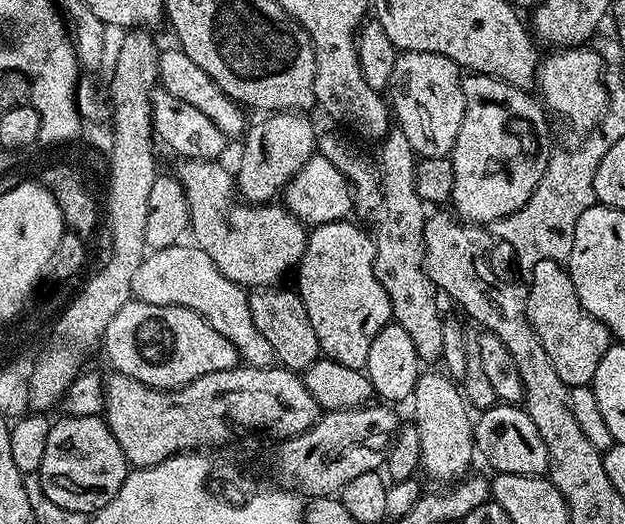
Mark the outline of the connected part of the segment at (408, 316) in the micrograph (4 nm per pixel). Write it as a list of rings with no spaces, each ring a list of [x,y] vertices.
[[[398,129],[389,130],[379,140],[378,147],[383,214],[374,227],[374,273],[386,289],[386,297],[390,297],[393,320],[402,325],[402,329],[406,329],[410,341],[414,341],[414,349],[421,361],[432,365],[435,364],[432,362],[440,359],[442,353],[444,319],[440,315],[440,303],[436,300],[438,289],[430,281],[424,268],[426,204],[422,197],[418,197],[416,188],[418,156],[410,141],[406,141],[406,133]]]

